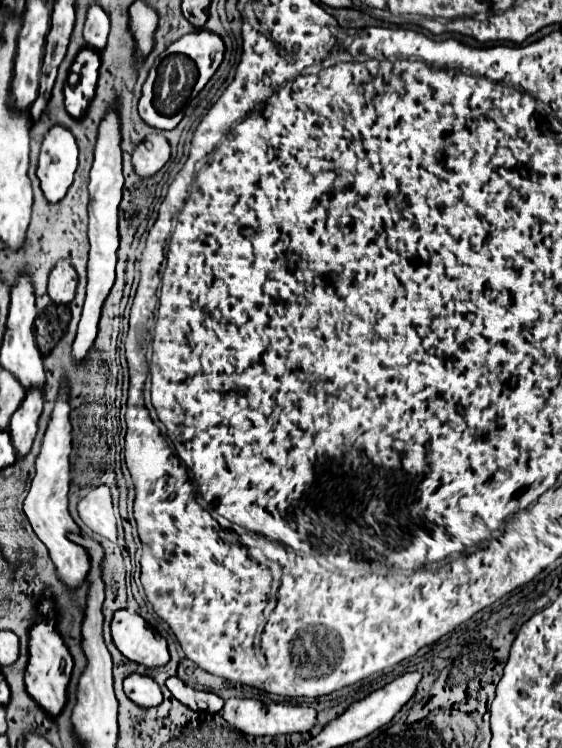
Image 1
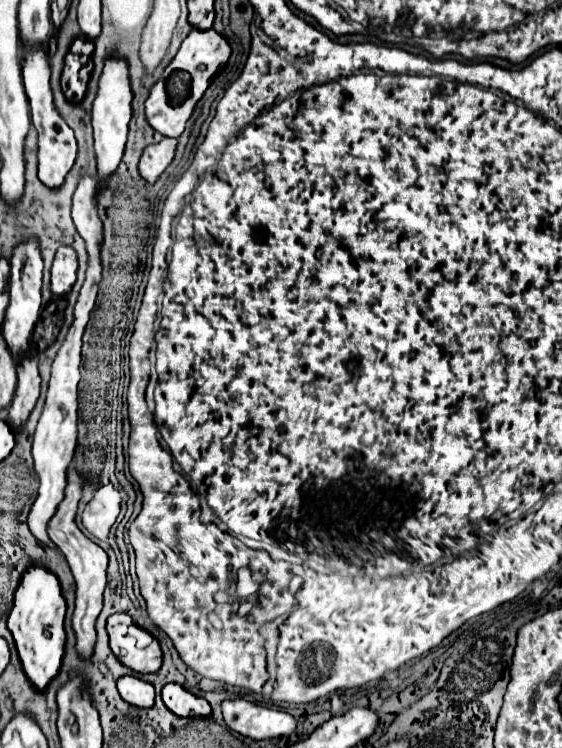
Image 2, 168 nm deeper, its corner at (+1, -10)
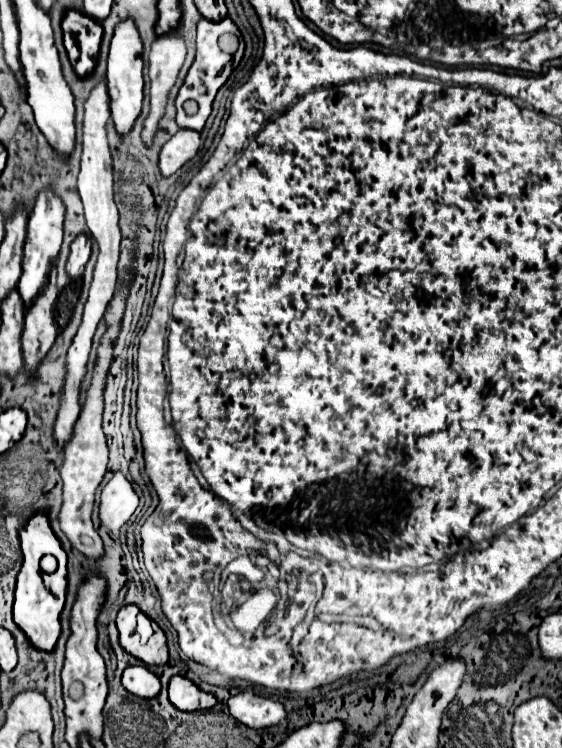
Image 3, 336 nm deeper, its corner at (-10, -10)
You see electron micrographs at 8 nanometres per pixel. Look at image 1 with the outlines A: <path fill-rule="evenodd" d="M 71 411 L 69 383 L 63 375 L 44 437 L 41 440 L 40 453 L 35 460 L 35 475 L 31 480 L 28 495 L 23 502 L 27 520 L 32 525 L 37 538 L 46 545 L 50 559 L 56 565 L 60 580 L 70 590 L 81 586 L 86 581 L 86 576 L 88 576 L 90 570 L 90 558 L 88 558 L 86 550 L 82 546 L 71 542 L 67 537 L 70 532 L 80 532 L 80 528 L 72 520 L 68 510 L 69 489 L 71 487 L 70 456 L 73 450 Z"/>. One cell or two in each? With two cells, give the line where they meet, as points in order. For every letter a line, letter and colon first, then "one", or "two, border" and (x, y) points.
A: one

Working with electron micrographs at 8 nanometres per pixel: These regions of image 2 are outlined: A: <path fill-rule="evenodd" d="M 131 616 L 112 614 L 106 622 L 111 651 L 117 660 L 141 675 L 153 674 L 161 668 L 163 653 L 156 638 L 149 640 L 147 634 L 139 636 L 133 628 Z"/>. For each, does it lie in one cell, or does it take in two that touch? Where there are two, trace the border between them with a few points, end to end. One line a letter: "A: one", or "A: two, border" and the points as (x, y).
A: one

